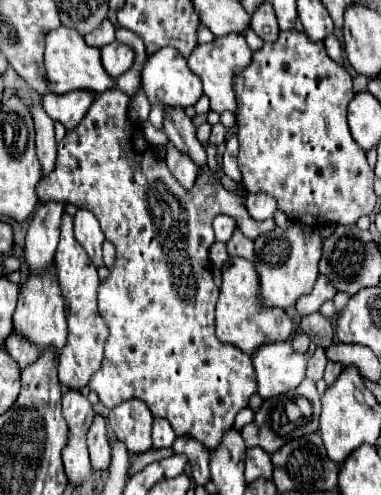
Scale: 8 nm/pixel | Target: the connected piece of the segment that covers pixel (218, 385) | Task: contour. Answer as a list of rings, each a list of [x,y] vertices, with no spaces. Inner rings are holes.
[[[115,89],[115,91],[107,91],[99,97],[95,97],[95,101],[91,103],[87,115],[83,117],[83,121],[79,123],[79,127],[75,127],[73,131],[67,131],[65,139],[57,145],[57,161],[55,161],[55,169],[45,175],[39,185],[37,185],[37,195],[39,195],[39,201],[65,201],[65,203],[71,203],[75,207],[81,207],[81,209],[89,209],[95,213],[95,217],[99,219],[101,223],[101,229],[105,233],[105,239],[111,241],[115,245],[115,263],[109,267],[109,275],[105,281],[99,283],[99,291],[97,291],[97,305],[99,305],[99,313],[101,317],[105,319],[105,323],[109,325],[109,337],[107,337],[107,343],[105,343],[105,357],[103,357],[103,365],[101,369],[91,377],[89,381],[89,387],[91,391],[95,391],[99,395],[99,401],[107,407],[107,409],[113,409],[115,405],[127,401],[127,399],[141,399],[147,403],[147,407],[151,409],[153,417],[165,417],[175,435],[177,437],[191,437],[199,443],[203,443],[207,449],[213,449],[219,445],[221,437],[225,435],[225,431],[233,425],[233,419],[235,415],[247,407],[249,403],[249,397],[257,391],[257,381],[255,381],[255,371],[253,371],[253,365],[251,365],[251,357],[247,357],[239,347],[233,347],[233,345],[225,345],[221,343],[217,337],[215,337],[215,305],[217,305],[217,297],[219,297],[219,289],[215,287],[213,283],[213,277],[205,277],[205,225],[207,221],[211,221],[211,217],[205,217],[205,211],[217,211],[217,213],[225,213],[225,215],[231,215],[237,225],[241,227],[241,233],[249,239],[257,239],[259,235],[265,235],[271,231],[271,227],[275,227],[273,219],[265,219],[265,221],[255,221],[249,217],[247,209],[243,207],[243,201],[237,193],[229,191],[223,187],[223,183],[219,181],[219,177],[215,173],[209,173],[209,169],[201,169],[197,179],[195,179],[195,187],[191,189],[183,189],[179,185],[179,181],[171,175],[169,167],[165,165],[163,159],[155,157],[155,149],[153,145],[149,145],[143,137],[143,131],[139,129],[139,123],[131,121],[129,119],[129,97]]]

